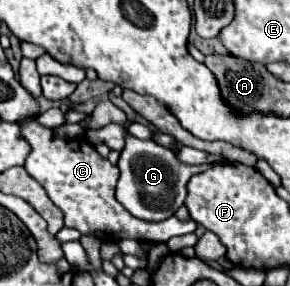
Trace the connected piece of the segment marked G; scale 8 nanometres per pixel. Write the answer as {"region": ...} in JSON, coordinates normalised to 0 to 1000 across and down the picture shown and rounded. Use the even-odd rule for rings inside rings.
{"region":[[[431,455],[431,517],[410,552],[410,636],[403,636],[403,699],[466,755],[507,776],[555,776],[590,762],[610,727],[638,713],[645,636],[666,608],[707,594],[707,580],[645,580],[617,566],[597,524],[548,510],[528,490],[472,490]]]}

